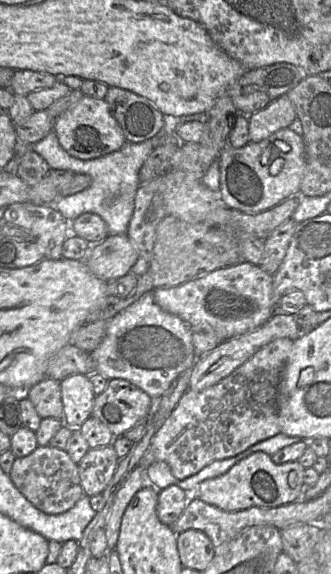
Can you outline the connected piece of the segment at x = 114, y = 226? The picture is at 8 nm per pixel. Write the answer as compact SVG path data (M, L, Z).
M51 131L39 142L31 145L31 150L42 156L52 170L69 170L76 174L86 174L92 179L91 185L76 194L61 198L54 204L69 222L84 213L95 213L107 224L110 235L127 234L128 225L134 211L134 201L140 186L139 170L152 151L157 147L157 139L141 143L126 142L117 151L95 159L79 159L70 155L60 145L55 132Z

